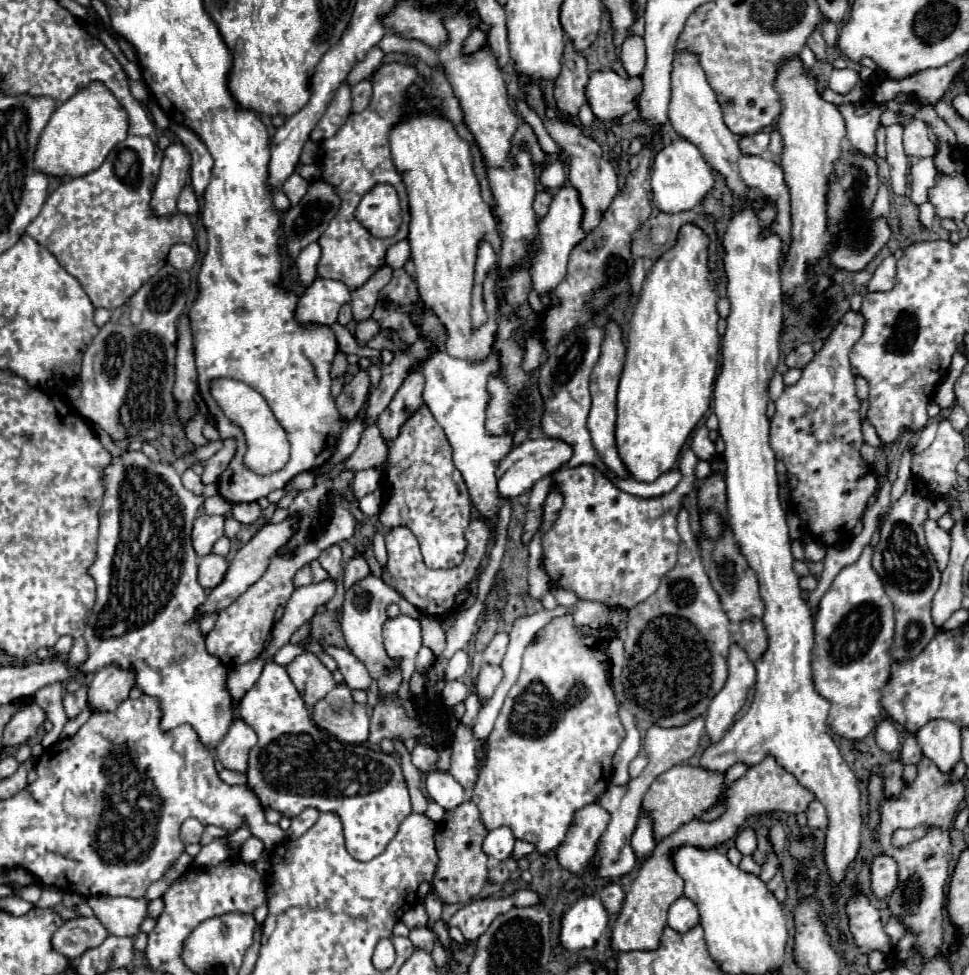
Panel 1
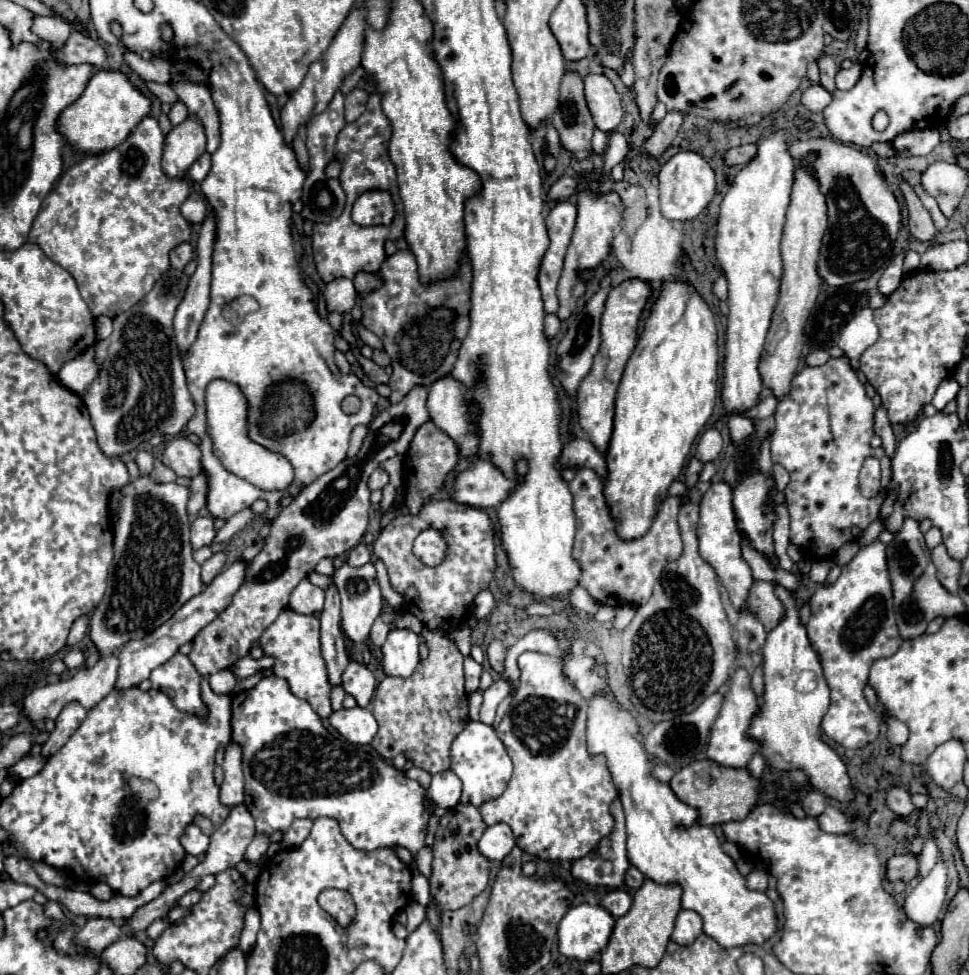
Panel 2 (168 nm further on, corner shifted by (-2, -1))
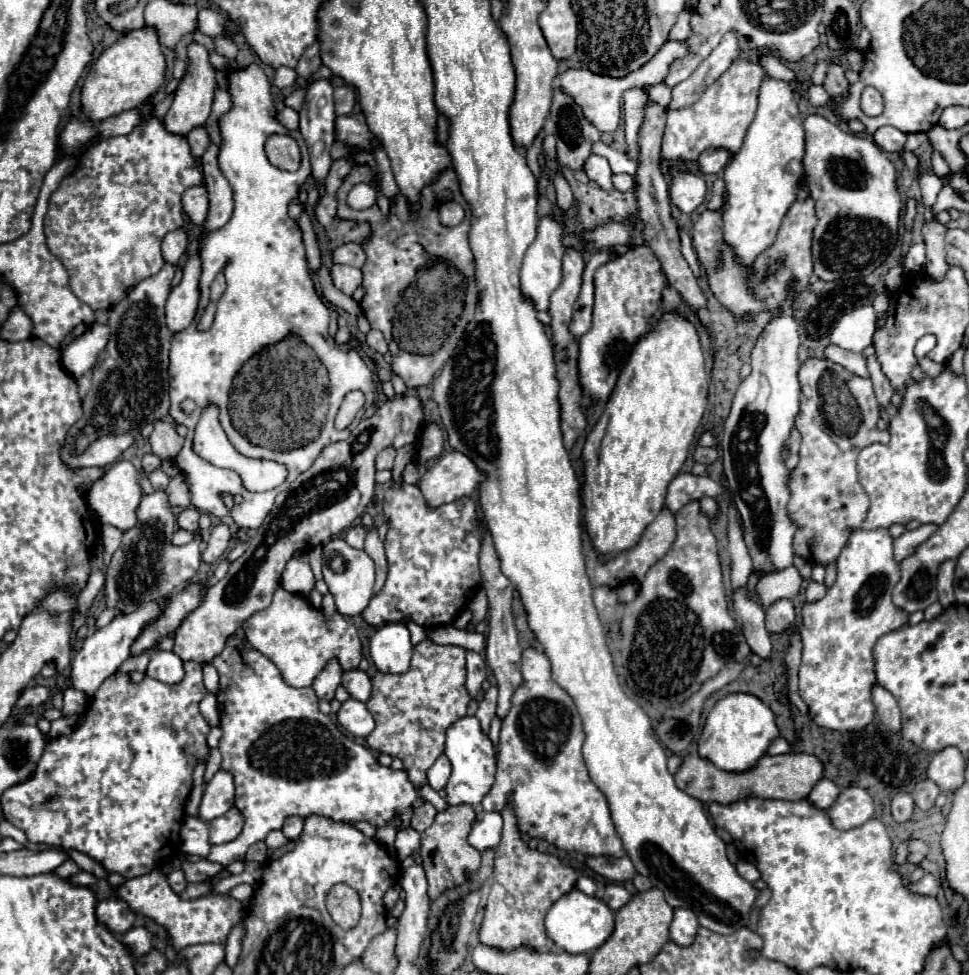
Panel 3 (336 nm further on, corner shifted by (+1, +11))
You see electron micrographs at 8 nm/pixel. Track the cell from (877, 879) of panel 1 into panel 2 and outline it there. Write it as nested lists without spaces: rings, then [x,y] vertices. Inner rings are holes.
[[[900,854],[888,860],[888,870],[886,870],[888,880],[910,882],[912,878],[916,878],[916,874],[918,874],[918,858],[914,854]]]

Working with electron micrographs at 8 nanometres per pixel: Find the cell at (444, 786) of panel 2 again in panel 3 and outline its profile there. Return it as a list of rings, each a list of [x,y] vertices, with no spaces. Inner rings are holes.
[[[439,756],[439,758],[435,760],[435,764],[433,764],[433,766],[429,768],[429,772],[427,772],[427,782],[429,782],[429,786],[431,786],[433,790],[439,792],[439,790],[445,788],[449,776],[451,776],[451,762],[447,760],[447,756]]]

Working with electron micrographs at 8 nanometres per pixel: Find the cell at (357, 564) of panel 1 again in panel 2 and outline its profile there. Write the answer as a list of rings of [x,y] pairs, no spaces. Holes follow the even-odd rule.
[[[360,542],[358,546],[354,546],[350,552],[348,552],[348,564],[350,566],[364,566],[366,562],[372,560],[372,554],[368,552],[368,548],[364,546],[364,542]]]

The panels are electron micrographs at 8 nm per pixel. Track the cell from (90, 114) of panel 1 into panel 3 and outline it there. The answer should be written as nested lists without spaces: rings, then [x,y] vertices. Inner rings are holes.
[[[153,28],[133,30],[119,38],[113,46],[101,52],[101,56],[91,66],[83,88],[81,88],[81,110],[91,122],[103,122],[109,116],[139,108],[149,96],[153,96],[165,78],[165,58],[161,44]]]

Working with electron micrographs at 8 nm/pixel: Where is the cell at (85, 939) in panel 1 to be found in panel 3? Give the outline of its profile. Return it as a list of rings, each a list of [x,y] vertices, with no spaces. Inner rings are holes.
[[[103,900],[97,904],[97,920],[113,934],[125,934],[129,926],[129,906],[123,900]]]

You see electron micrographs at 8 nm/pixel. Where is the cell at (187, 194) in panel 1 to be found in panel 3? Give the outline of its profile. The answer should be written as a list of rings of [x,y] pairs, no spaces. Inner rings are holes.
[[[193,186],[187,192],[183,192],[183,210],[195,224],[203,226],[203,222],[207,218],[207,208],[209,208],[209,204],[207,204],[205,186]]]

